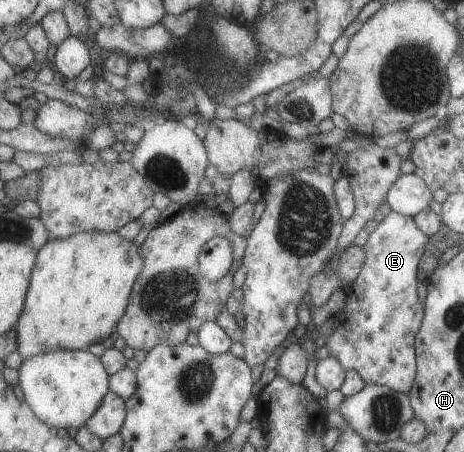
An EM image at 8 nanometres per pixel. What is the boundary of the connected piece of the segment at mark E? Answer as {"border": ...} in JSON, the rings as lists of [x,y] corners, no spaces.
{"border":[[[392,210],[374,229],[367,233],[363,251],[363,263],[359,275],[348,288],[344,307],[335,315],[331,315],[334,327],[329,335],[325,335],[324,346],[329,356],[335,357],[343,371],[353,370],[364,384],[389,387],[397,393],[408,394],[416,373],[414,353],[415,335],[420,329],[424,315],[423,305],[417,301],[417,264],[428,237],[415,226],[411,217],[394,213]]]}

